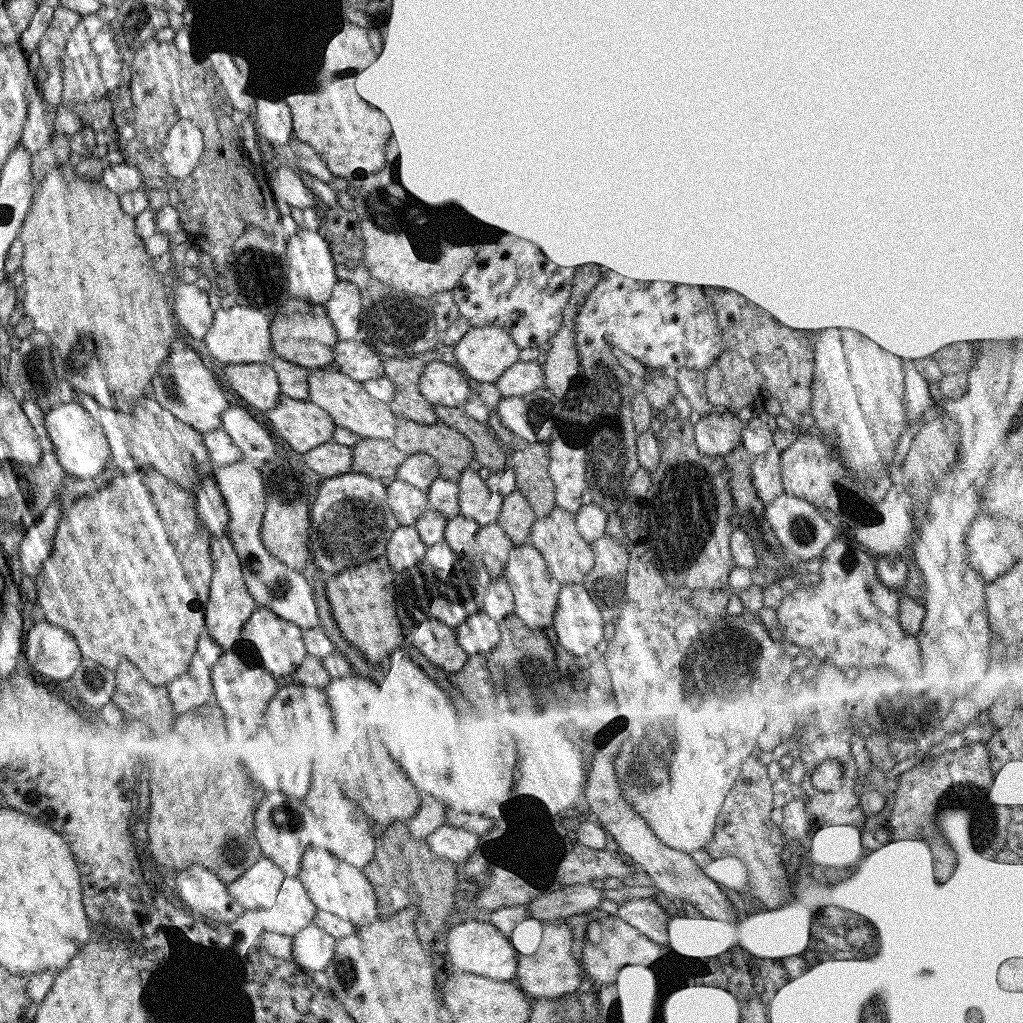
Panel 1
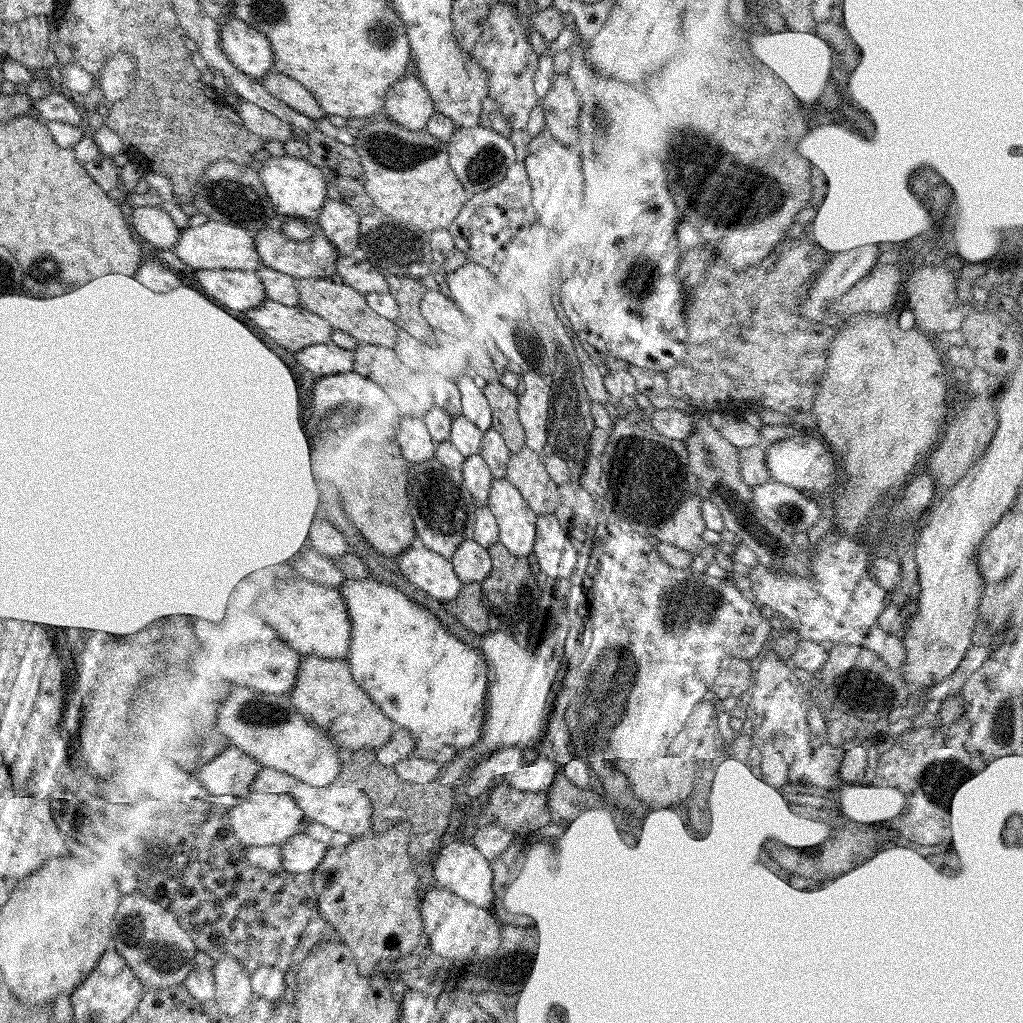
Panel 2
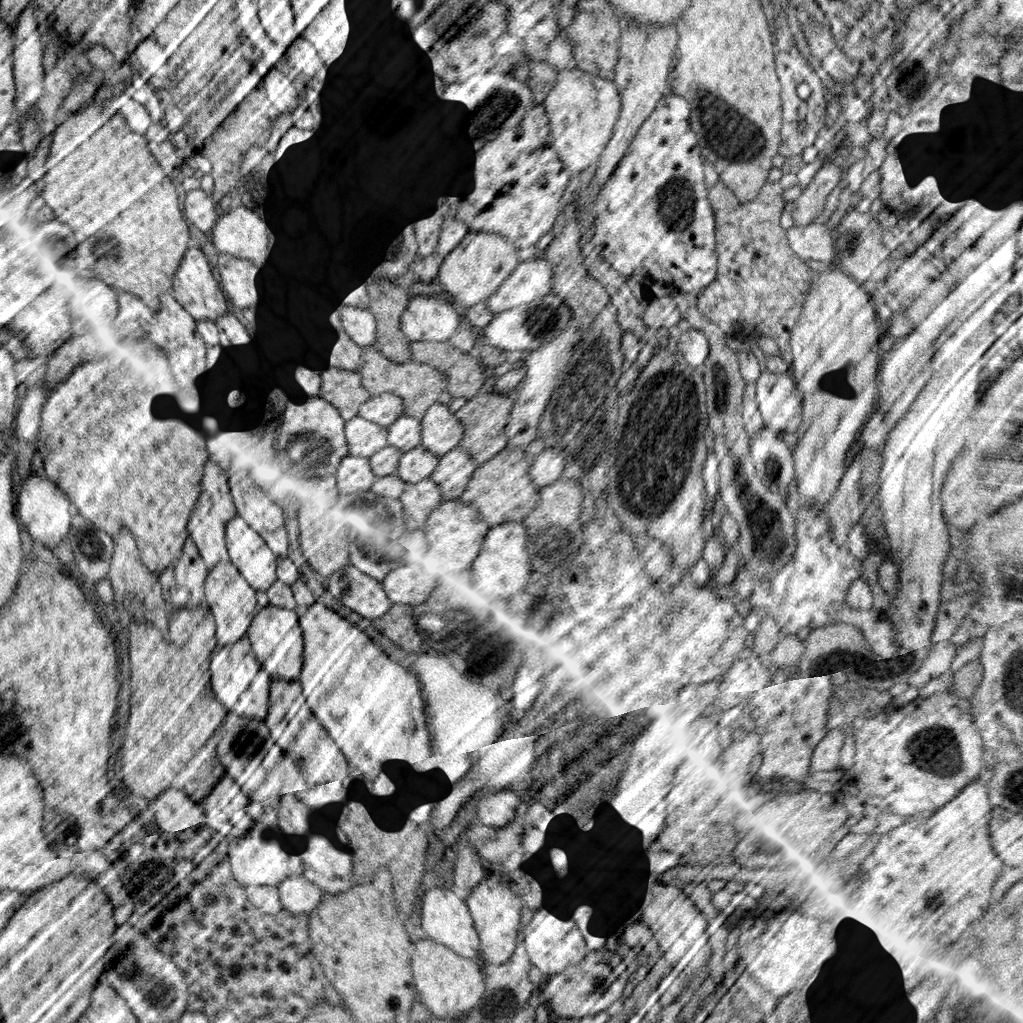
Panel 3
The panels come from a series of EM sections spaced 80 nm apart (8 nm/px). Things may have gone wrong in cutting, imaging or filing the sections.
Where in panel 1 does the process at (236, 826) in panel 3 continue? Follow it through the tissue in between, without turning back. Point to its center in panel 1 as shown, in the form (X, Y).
(204, 895)

